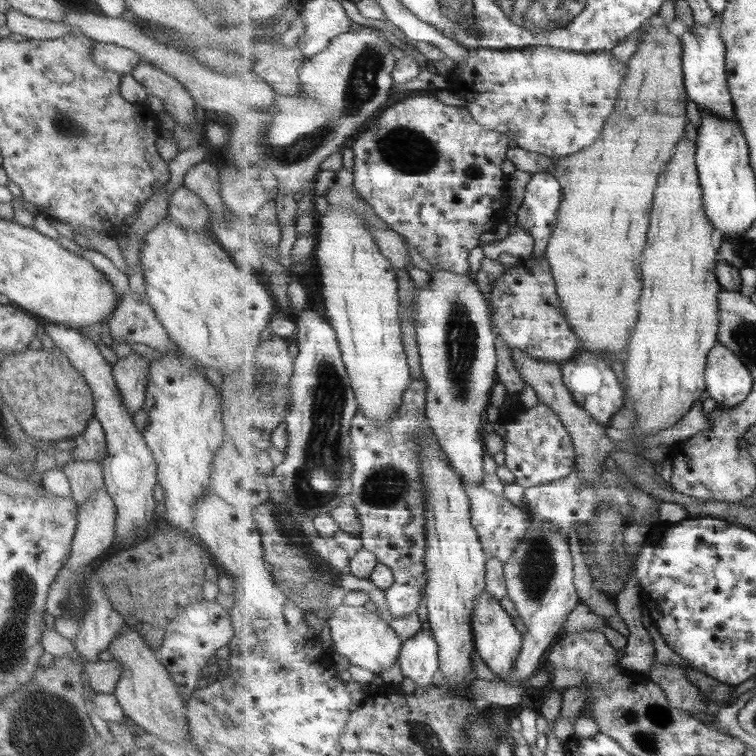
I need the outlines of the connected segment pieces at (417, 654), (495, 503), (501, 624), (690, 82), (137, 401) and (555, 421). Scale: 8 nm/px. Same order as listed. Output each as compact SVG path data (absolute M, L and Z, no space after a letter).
M431 629L421 630L415 638L404 642L399 663L403 676L416 684L413 692L433 684L435 676L439 675L440 660L439 645Z
M463 476L460 479L470 500L472 524L477 531L481 544L484 546L484 551L488 554L488 557L494 556L501 559L503 564L507 564L510 558L513 558L515 549L524 540L524 536L528 534L528 530L532 528L532 515L520 506L515 506L503 495L487 490L485 485L468 485Z
M485 591L474 608L472 614L472 625L476 638L476 652L484 661L484 664L503 681L508 680L508 676L514 672L518 658L524 648L524 634L521 634L515 624L513 617L509 616L499 601Z
M695 24L693 33L683 34L680 37L684 50L682 56L684 81L691 101L697 104L700 112L711 111L730 121L737 119L728 79L728 46L719 28L715 24L709 24L709 26Z
M132 352L130 356L119 357L118 362L112 365L111 376L121 395L122 405L133 416L133 413L142 408L146 397L147 375L149 375L149 358Z
M540 401L533 408L525 409L519 406L513 410L516 410L515 417L503 422L508 430L504 454L505 464L515 475L517 484L526 490L541 483L561 480L575 470L576 446L572 434L555 410Z

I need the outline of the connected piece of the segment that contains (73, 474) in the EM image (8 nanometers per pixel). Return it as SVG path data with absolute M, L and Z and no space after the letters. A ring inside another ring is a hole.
M69 460L61 469L69 483L69 497L77 505L87 501L90 492L104 488L102 465L98 461Z

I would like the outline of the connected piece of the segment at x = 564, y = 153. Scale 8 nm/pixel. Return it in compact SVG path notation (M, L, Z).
M552 46L528 47L529 50L491 50L491 49L475 49L469 58L464 58L460 62L455 63L455 68L449 73L449 90L457 92L465 100L465 106L473 113L477 122L483 126L488 126L491 130L501 131L501 134L510 135L510 139L525 150L536 152L545 156L550 156L561 160L569 155L579 154L580 150L593 146L597 139L604 132L605 123L608 118L616 112L616 102L620 93L621 85L624 78L629 74L628 63L621 62L611 51L596 53L580 53L570 50L553 48Z

